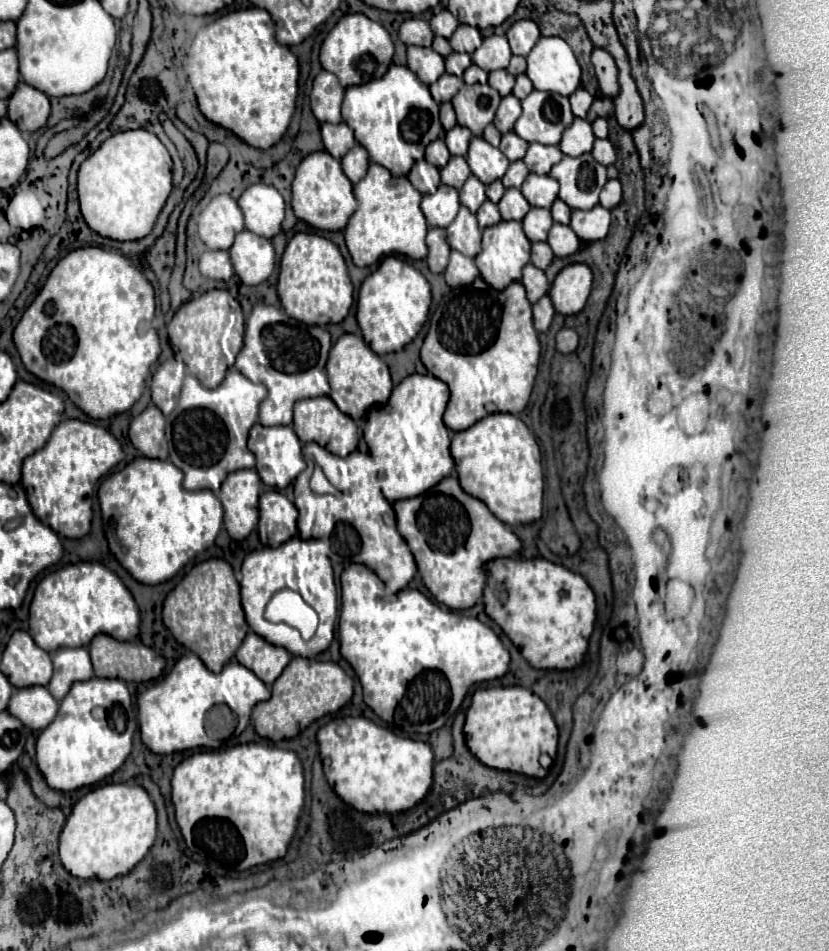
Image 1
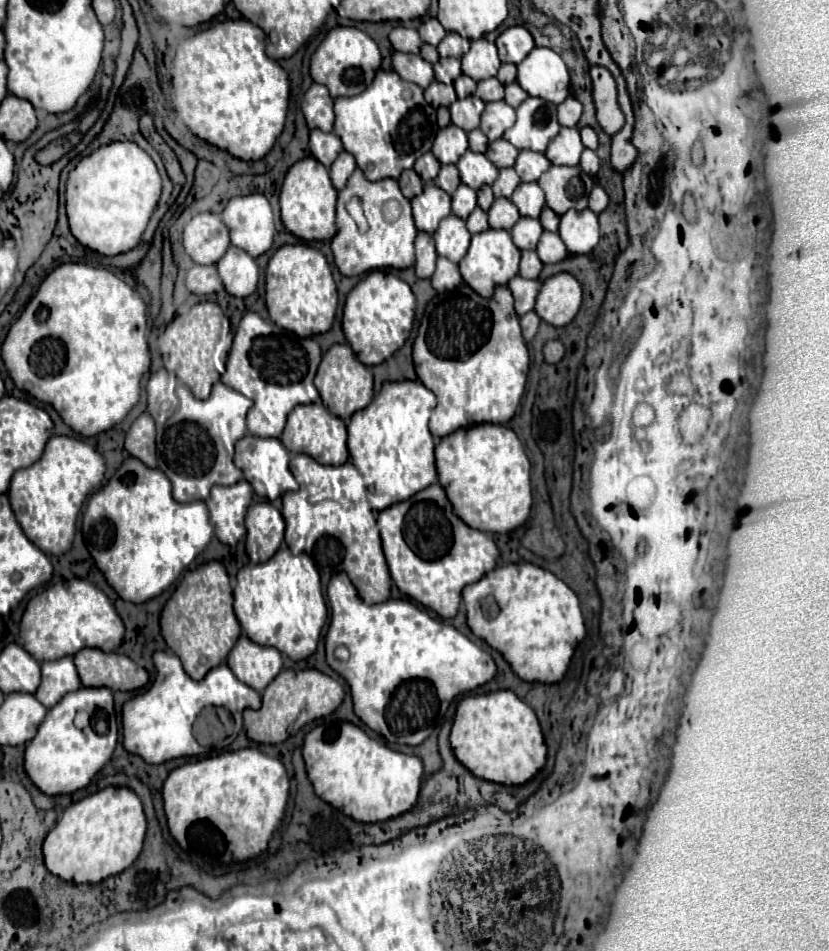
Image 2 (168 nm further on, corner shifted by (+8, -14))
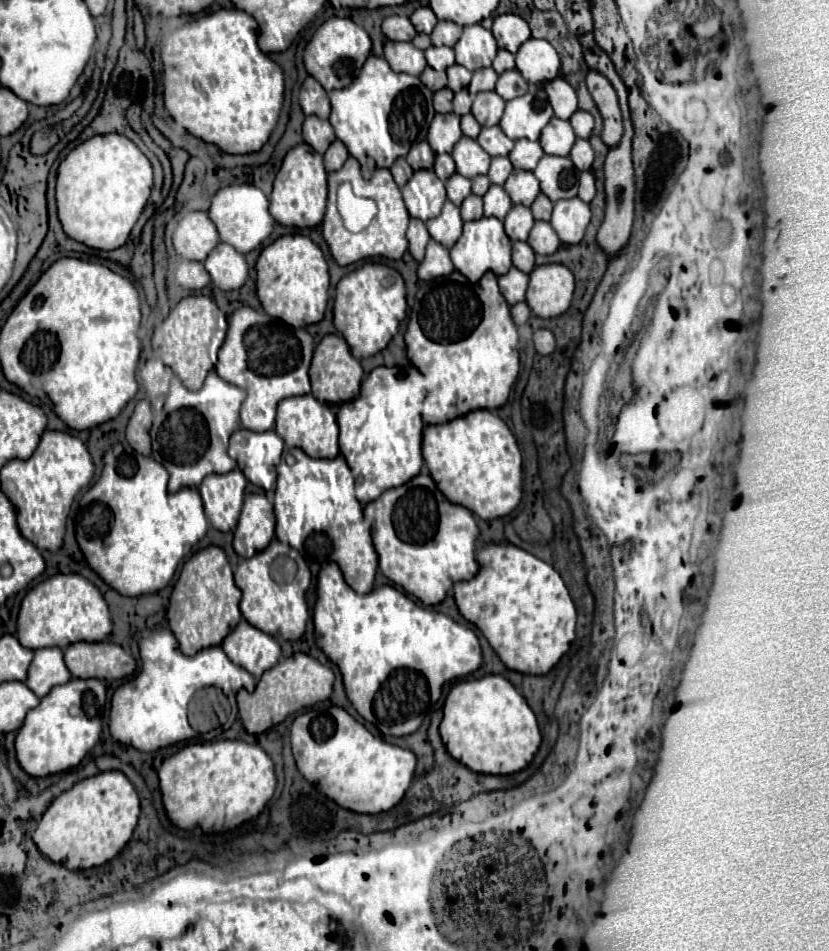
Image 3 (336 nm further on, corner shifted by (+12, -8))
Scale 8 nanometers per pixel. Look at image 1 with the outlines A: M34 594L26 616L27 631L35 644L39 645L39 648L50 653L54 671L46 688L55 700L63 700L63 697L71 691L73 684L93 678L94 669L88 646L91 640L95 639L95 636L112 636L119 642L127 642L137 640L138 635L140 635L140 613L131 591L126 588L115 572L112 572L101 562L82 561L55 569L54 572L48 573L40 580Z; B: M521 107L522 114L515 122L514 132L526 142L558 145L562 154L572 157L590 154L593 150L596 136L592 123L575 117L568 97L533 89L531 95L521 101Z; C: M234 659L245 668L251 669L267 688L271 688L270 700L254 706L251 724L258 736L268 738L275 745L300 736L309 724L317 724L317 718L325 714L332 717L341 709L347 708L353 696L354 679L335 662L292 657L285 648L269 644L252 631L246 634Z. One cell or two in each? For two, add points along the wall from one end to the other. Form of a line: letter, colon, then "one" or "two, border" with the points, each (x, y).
A: two, border (87, 647), (65, 646), (59, 647), (50, 653)
B: two, border (575, 117), (573, 123), (562, 134), (558, 145)
C: two, border (292, 657), (274, 680), (271, 688)

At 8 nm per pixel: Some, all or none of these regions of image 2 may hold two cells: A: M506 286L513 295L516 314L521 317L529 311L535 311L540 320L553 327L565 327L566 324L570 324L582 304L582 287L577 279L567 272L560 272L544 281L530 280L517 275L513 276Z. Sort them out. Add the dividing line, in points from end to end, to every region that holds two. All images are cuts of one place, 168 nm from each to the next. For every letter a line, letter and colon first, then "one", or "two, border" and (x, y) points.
A: two, border (540, 281), (538, 293), (534, 301), (534, 310)

